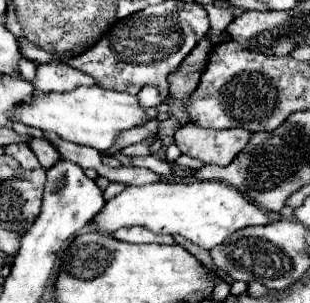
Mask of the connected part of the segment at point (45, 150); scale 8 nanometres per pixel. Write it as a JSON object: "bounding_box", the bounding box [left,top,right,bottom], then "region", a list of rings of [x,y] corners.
{"bounding_box":[29,139,61,169],"region":[[[33,139],[29,145],[31,145],[33,153],[37,155],[37,159],[39,159],[39,163],[41,163],[41,167],[43,167],[43,169],[49,169],[51,165],[55,165],[55,163],[61,159],[59,151],[57,151],[49,141]]]}

